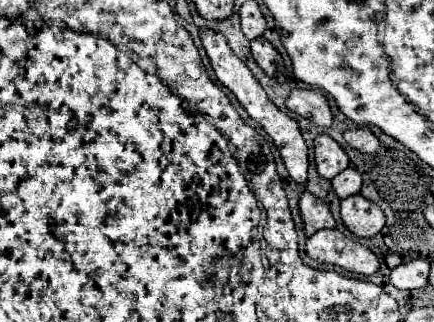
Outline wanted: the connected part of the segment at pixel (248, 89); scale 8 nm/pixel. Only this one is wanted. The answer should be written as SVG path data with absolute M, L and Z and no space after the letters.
M203 28L203 30L199 30L199 36L201 36L203 48L205 48L205 52L207 52L209 60L211 60L211 66L215 70L217 80L235 94L235 98L247 110L247 114L273 138L273 142L279 148L279 154L281 154L281 158L285 162L285 168L287 168L291 180L295 180L299 184L307 184L307 166L309 166L309 160L307 160L307 144L305 144L305 140L301 136L299 124L293 118L289 118L287 114L283 114L273 102L269 102L265 90L257 84L257 80L253 78L251 70L231 52L231 48L227 46L227 40L225 40L223 34L217 34L213 30L205 30Z

